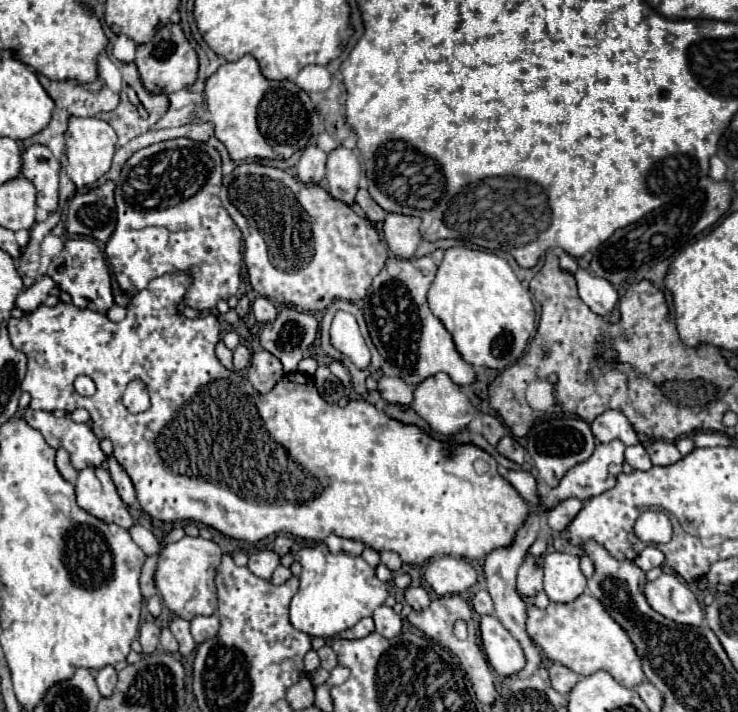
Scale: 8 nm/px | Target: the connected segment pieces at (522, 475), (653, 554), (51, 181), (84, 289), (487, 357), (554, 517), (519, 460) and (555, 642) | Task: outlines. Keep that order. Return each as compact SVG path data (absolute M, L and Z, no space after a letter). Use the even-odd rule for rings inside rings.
M506 471L506 479L514 485L514 489L534 505L538 505L538 495L536 495L536 481L530 473L526 471Z
M646 547L638 557L636 557L636 565L642 571L648 571L652 567L660 567L664 563L664 555L662 551L658 551L656 547Z
M32 145L22 155L22 177L26 177L38 193L38 207L48 213L58 209L58 173L60 163L44 145Z
M68 239L64 243L64 249L56 257L52 257L46 275L52 277L54 283L60 287L60 291L66 291L72 297L72 303L80 309L92 309L98 313L106 313L114 303L108 265L98 245L90 239Z
M468 247L446 249L428 291L428 305L452 335L460 357L470 365L488 369L510 367L524 353L530 333L536 329L530 291L524 289L506 259L486 251Z
M580 499L562 501L554 509L550 509L550 513L544 513L546 515L546 523L550 525L550 529L554 533L564 533L566 527L570 525L570 521L580 513L580 509L582 509L582 501Z
M512 435L502 437L502 439L498 441L498 445L496 445L496 451L498 451L500 455L504 455L506 459L514 461L516 465L522 465L522 463L524 463L524 457L526 457L524 447L522 447Z
M584 593L572 603L550 603L546 609L528 605L526 633L550 661L560 663L578 675L586 677L596 671L608 671L624 687L636 687L646 679L640 667L640 657L634 653L634 645L630 645L622 627L592 595Z

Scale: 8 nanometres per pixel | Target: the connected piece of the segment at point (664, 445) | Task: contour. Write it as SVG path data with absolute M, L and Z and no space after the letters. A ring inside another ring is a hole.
M658 439L658 441L652 441L646 449L648 449L648 455L652 459L652 465L662 465L664 467L664 465L674 465L682 459L680 451L670 441L660 441Z

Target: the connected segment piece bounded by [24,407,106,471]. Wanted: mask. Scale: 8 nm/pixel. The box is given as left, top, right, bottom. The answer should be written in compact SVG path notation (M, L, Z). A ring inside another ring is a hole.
M30 407L24 413L24 421L40 431L50 447L66 449L76 471L100 467L106 461L106 455L100 449L100 439L94 439L92 429L86 423L76 423L68 417L54 417L48 411L34 411Z

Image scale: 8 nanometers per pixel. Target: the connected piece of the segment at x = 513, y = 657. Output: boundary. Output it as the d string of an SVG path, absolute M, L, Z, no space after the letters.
M494 615L480 619L480 637L488 663L500 677L516 675L526 667L526 657L520 643Z

